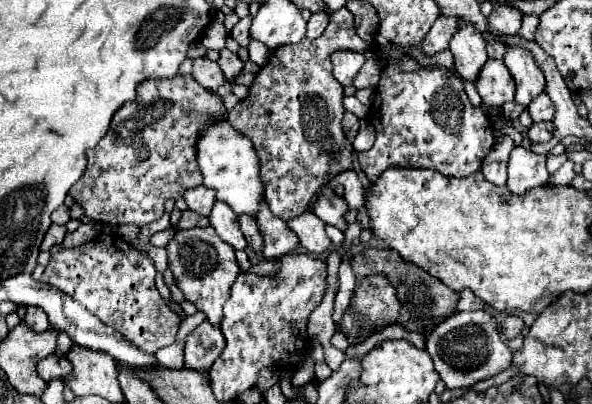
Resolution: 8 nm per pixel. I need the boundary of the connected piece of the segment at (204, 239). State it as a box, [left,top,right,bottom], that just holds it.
[166,226,240,326]

